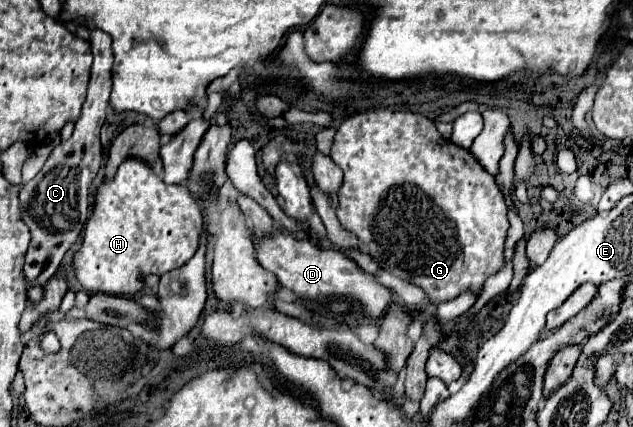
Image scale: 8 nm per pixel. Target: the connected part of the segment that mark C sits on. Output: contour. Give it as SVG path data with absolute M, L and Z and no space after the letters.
M90 31L92 33L93 63L90 70L90 85L88 97L82 105L82 113L74 125L74 133L70 139L58 145L58 151L52 151L42 171L22 185L20 189L20 211L22 221L28 225L32 233L30 247L26 251L24 261L24 279L26 289L34 285L44 285L60 267L66 251L76 243L78 235L82 233L88 215L90 215L90 187L98 175L102 165L102 145L100 145L100 129L106 121L106 111L110 103L112 91L112 49L110 49L110 35L104 31Z

